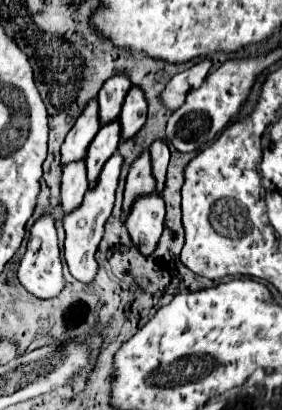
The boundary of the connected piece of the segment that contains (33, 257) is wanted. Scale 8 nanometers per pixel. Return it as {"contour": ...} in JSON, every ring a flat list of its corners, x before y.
{"contour":[[44,213,32,227,30,227,30,239,28,239,28,251,20,263,18,279,24,285,26,291,30,291,36,297,48,299,56,297,64,287,62,277,62,263,60,263,60,251,58,251,58,237,54,227,54,217,50,213]]}

